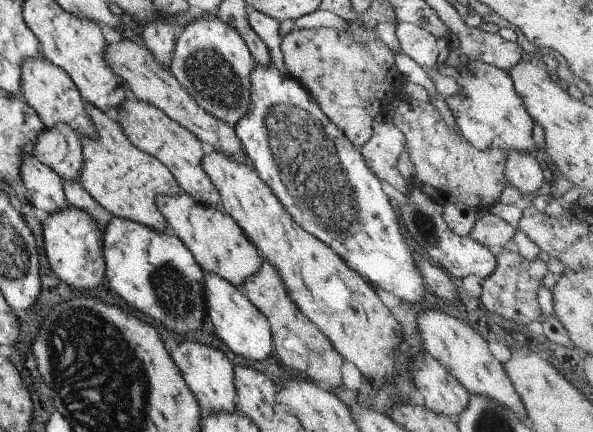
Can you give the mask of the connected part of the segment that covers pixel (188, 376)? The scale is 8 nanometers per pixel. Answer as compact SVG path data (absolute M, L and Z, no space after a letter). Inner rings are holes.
M180 338L178 345L172 349L172 359L180 370L182 379L188 389L193 393L199 405L200 413L207 412L234 412L235 387L233 382L233 364L226 358L224 353L217 348L204 345L195 340Z

